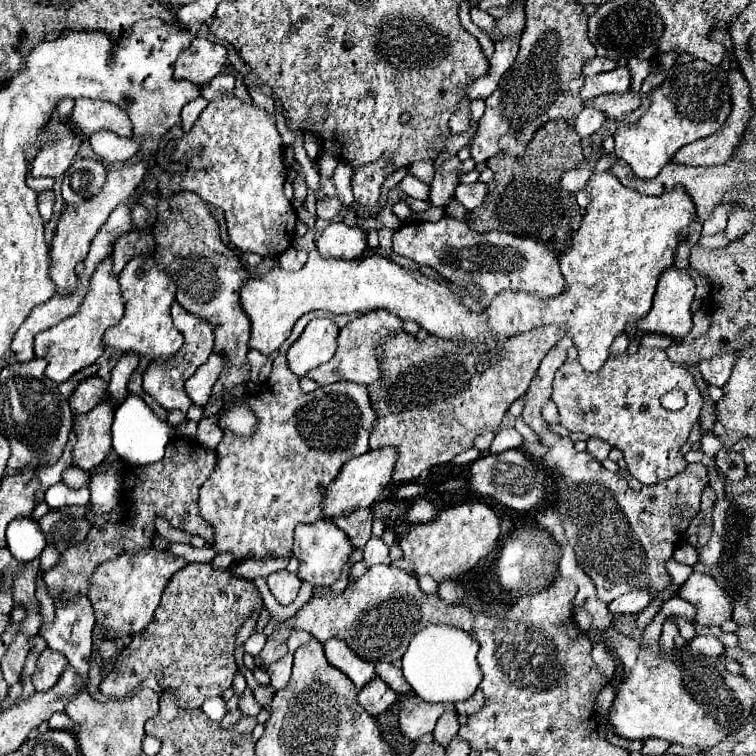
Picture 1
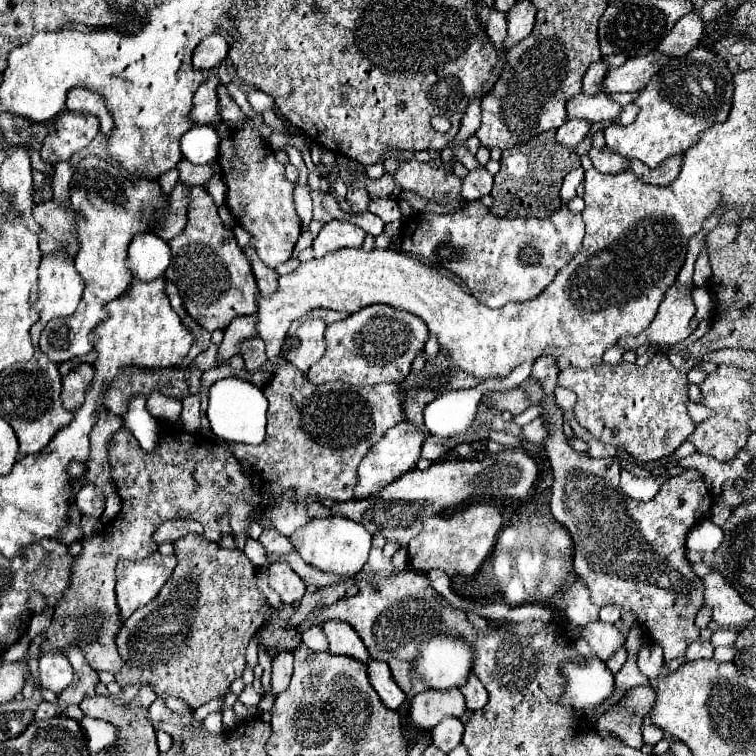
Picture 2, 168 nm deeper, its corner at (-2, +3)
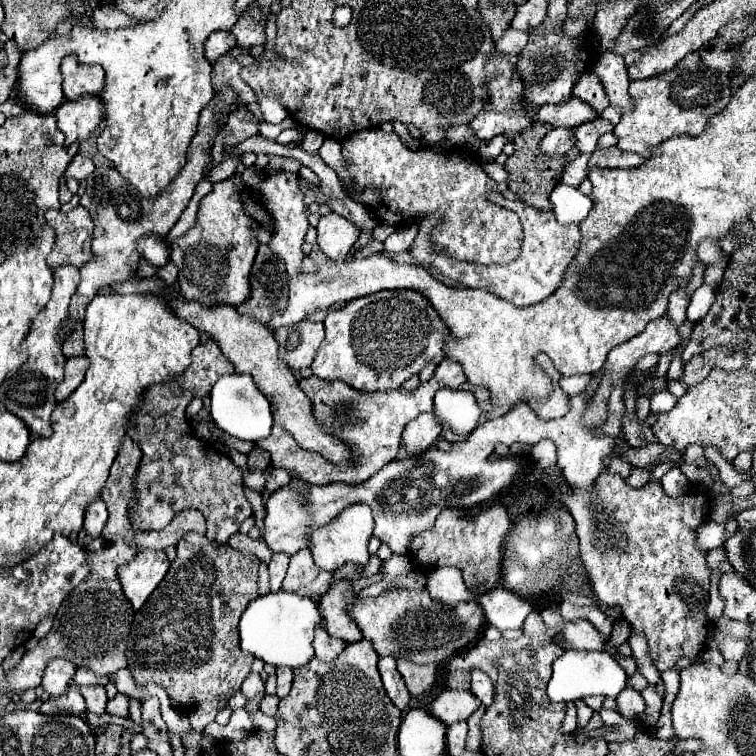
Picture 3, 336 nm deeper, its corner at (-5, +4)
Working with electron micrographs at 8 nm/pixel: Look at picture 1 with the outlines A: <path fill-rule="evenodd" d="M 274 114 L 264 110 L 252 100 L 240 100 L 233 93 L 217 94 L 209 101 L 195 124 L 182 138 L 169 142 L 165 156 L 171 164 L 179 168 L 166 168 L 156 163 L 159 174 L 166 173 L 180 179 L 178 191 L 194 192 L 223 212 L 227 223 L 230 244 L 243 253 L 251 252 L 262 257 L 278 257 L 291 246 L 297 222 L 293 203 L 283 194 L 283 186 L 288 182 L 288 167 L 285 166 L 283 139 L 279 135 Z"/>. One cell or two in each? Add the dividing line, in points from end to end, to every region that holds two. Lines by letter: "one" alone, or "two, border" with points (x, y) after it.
A: one

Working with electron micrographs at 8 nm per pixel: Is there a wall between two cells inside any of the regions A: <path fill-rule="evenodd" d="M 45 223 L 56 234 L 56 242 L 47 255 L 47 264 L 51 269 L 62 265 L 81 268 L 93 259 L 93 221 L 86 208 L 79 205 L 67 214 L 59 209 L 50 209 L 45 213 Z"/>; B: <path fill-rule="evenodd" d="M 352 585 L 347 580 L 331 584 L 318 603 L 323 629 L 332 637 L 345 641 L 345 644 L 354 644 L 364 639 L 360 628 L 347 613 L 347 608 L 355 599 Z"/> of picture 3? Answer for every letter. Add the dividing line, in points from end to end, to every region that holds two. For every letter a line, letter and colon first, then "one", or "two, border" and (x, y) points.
A: one
B: one

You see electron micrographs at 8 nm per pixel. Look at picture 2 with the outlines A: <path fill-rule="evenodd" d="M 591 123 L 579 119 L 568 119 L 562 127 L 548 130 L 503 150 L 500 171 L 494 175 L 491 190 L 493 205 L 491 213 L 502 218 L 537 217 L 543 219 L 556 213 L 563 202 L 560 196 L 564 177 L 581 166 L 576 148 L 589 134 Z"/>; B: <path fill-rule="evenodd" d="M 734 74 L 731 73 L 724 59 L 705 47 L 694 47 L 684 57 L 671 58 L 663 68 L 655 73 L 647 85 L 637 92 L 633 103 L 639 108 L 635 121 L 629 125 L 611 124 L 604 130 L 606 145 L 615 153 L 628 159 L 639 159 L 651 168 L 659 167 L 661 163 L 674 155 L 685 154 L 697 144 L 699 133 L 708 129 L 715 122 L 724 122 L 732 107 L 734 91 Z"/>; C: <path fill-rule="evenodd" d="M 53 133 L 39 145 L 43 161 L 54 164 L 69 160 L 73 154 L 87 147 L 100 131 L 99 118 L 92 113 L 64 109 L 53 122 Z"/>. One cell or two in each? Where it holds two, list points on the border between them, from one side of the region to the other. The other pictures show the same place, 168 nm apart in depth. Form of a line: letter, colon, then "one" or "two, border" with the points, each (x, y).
A: two, border (556, 130), (554, 138), (558, 142), (567, 147), (575, 148)
B: one
C: one

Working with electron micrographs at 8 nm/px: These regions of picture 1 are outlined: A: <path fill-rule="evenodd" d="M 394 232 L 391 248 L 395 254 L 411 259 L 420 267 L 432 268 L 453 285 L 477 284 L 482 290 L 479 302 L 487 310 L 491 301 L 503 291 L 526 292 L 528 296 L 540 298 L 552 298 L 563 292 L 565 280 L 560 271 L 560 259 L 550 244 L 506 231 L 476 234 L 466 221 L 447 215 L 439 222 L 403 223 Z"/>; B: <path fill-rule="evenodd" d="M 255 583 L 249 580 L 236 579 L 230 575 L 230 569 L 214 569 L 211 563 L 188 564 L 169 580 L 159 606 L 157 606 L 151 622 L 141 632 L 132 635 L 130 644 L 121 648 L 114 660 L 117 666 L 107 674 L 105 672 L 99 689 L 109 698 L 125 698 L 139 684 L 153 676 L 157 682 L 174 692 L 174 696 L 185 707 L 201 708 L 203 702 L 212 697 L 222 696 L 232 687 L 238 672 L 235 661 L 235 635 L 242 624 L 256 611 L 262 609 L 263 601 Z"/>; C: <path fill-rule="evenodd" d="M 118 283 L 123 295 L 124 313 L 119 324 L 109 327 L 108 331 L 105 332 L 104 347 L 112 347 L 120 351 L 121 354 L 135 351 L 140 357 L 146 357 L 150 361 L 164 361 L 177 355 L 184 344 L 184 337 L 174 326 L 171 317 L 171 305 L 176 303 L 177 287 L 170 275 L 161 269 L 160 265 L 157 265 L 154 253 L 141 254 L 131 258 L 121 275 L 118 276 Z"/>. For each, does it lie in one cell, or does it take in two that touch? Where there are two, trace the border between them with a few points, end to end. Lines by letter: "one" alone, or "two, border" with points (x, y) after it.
A: one
B: one
C: one

